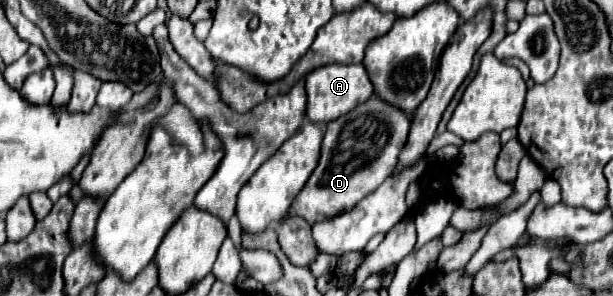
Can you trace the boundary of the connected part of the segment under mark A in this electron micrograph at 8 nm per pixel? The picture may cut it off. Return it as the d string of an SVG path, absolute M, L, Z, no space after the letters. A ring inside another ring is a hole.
M330 64L316 68L316 72L310 72L306 76L306 96L308 96L306 118L310 122L336 120L336 116L348 114L352 108L366 102L368 96L372 96L372 92L374 86L368 78L364 64Z

